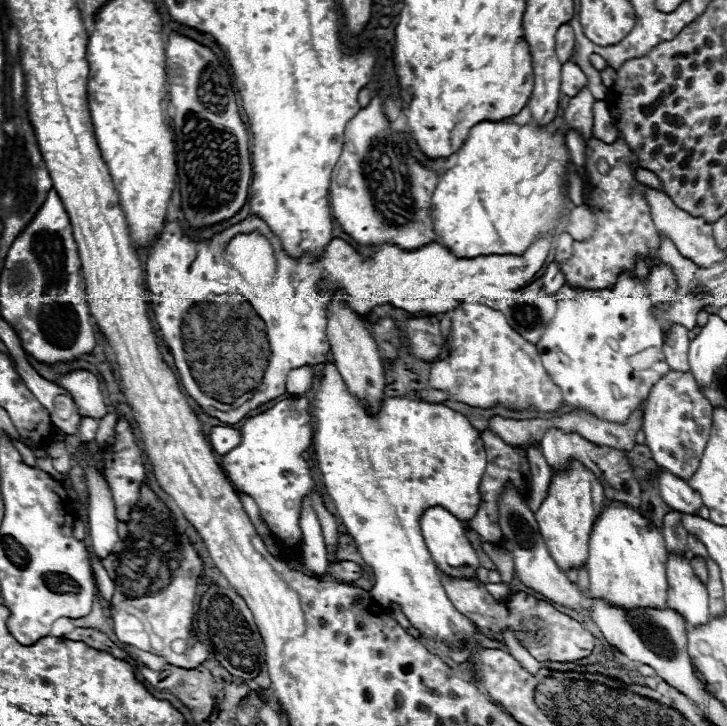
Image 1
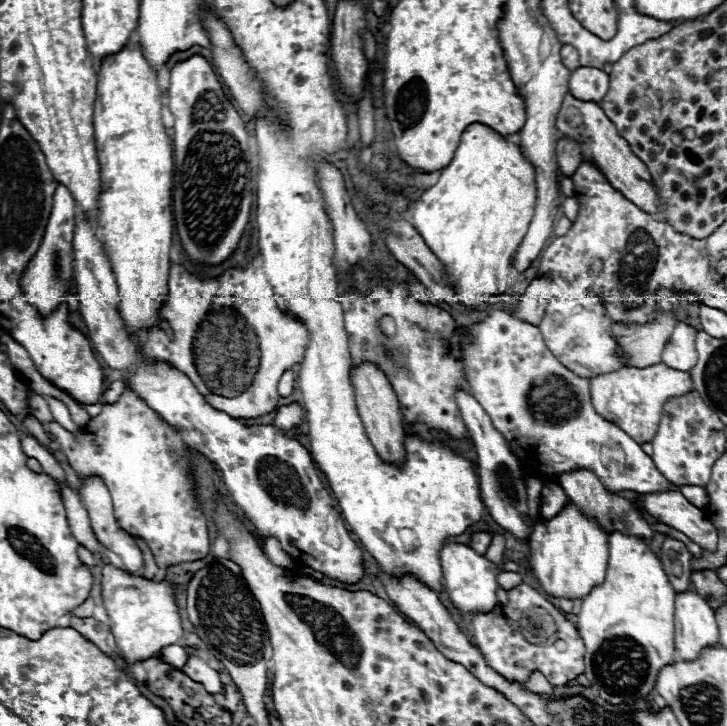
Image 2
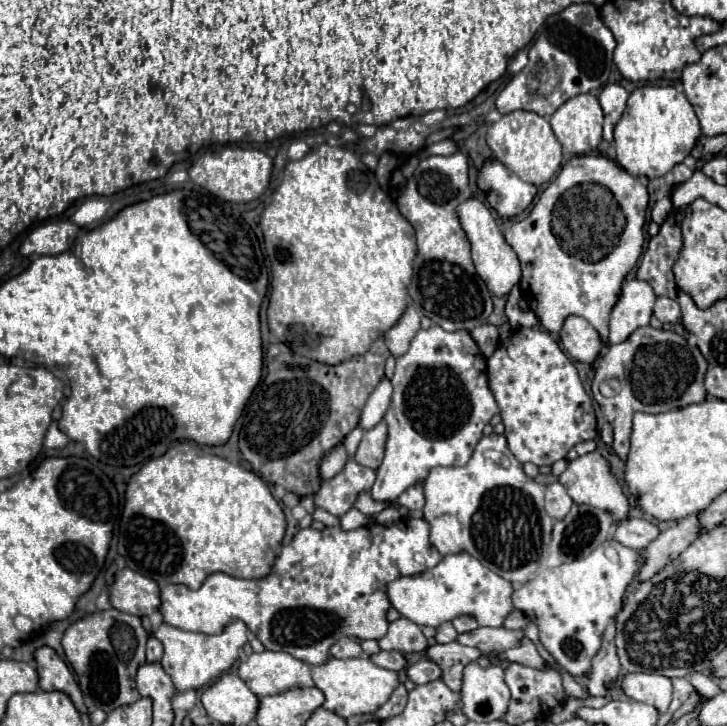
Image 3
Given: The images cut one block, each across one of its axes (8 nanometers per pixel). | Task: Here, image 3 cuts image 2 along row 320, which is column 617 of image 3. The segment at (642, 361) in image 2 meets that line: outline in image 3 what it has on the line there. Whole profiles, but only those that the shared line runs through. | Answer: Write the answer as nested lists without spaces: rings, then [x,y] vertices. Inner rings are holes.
[[[610,622],[610,626],[604,632],[602,648],[592,660],[592,672],[590,672],[588,682],[586,682],[586,688],[590,690],[588,691],[590,696],[606,696],[608,690],[604,688],[604,684],[616,680],[622,672],[620,660],[618,660],[618,654],[616,654],[614,636],[616,636],[616,626],[614,626],[614,622]]]

